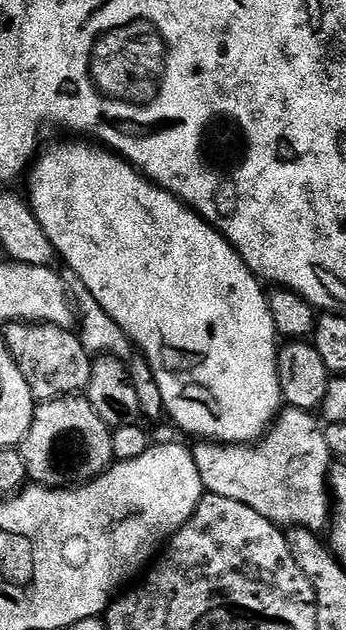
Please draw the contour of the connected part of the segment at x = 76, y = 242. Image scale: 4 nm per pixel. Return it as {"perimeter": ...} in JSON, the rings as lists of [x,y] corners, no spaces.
{"perimeter":[[[67,138],[64,144],[55,144],[52,148],[44,147],[41,155],[34,161],[30,169],[31,196],[29,203],[37,222],[41,222],[41,230],[55,247],[58,259],[67,263],[66,267],[85,282],[85,286],[97,298],[97,302],[121,326],[121,330],[131,340],[132,345],[149,362],[153,370],[153,378],[157,378],[157,387],[161,390],[164,413],[183,432],[191,436],[199,436],[200,441],[216,444],[246,444],[248,446],[267,435],[267,429],[275,423],[275,417],[281,411],[283,395],[277,378],[277,333],[273,326],[273,314],[269,310],[268,293],[263,292],[264,285],[259,277],[254,276],[245,266],[239,256],[239,251],[226,240],[209,221],[204,220],[198,212],[188,208],[178,196],[165,188],[152,184],[138,168],[127,163],[122,156],[96,146],[91,142],[84,142],[79,138]]]}

